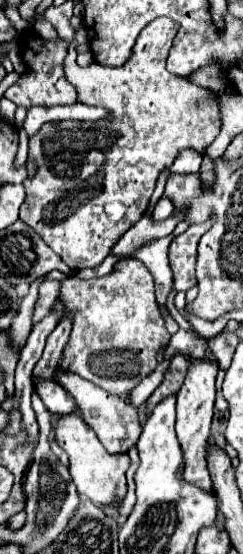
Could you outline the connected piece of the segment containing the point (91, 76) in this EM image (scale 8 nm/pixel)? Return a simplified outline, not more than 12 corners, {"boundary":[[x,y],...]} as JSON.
{"boundary":[[176,21],[124,65],[68,67],[102,121],[48,122],[20,219],[72,271],[146,213],[218,95],[164,67]]}

